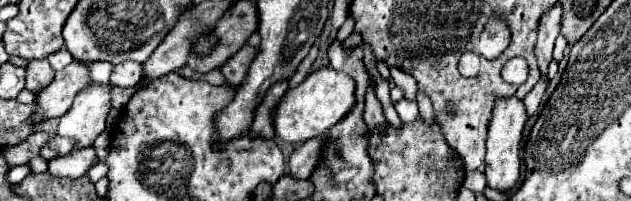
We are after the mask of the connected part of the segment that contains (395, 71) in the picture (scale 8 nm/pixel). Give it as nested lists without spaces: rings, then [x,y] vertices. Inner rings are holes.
[[[391,67],[391,79],[397,87],[401,87],[405,91],[405,99],[415,99],[417,83],[407,71],[403,71],[401,67]]]

